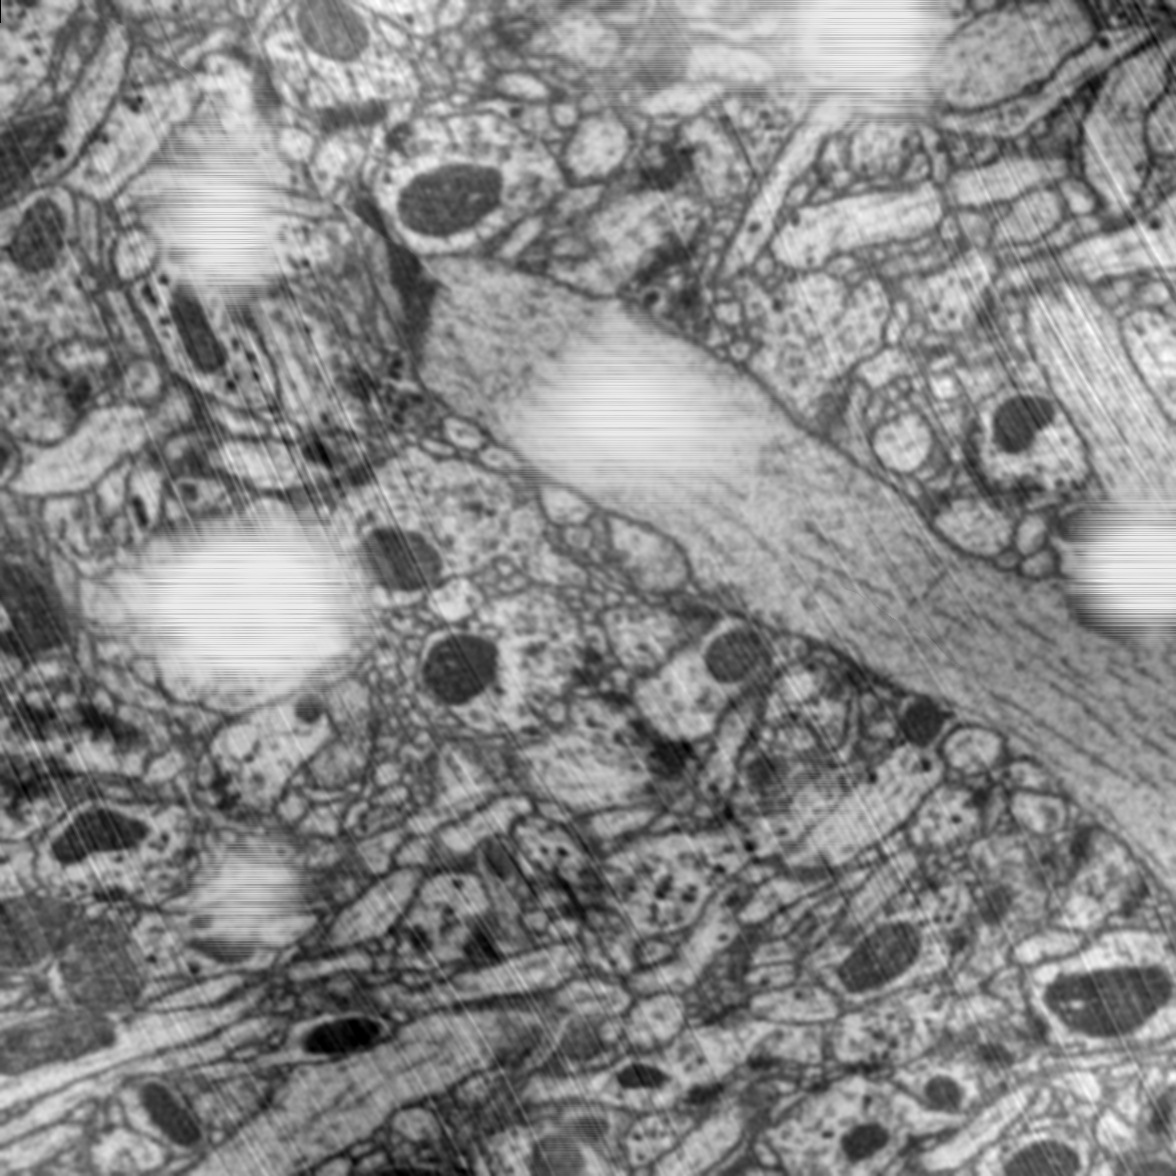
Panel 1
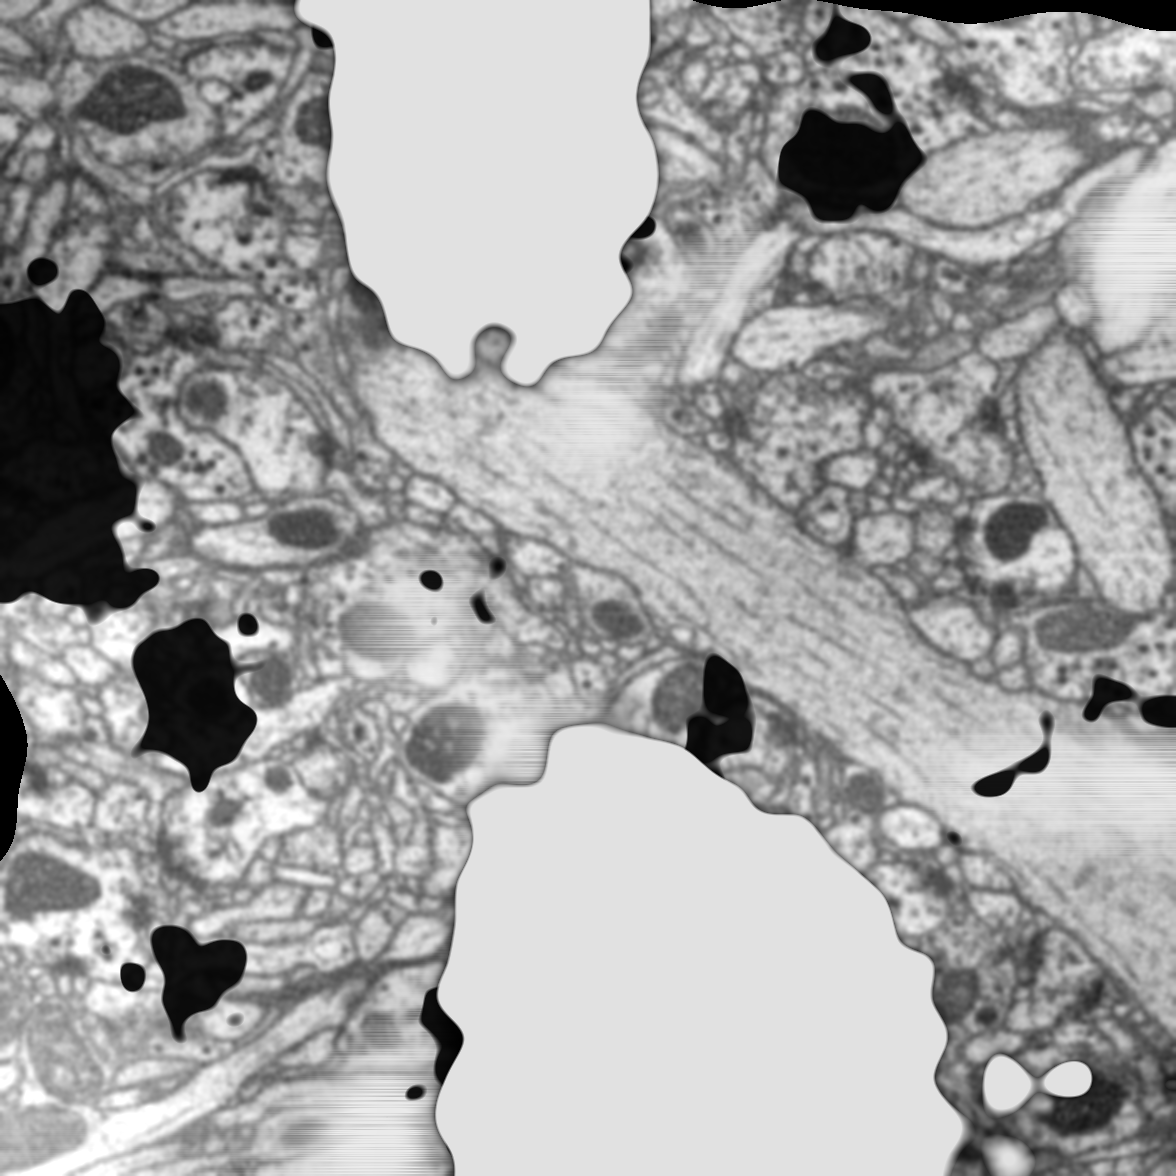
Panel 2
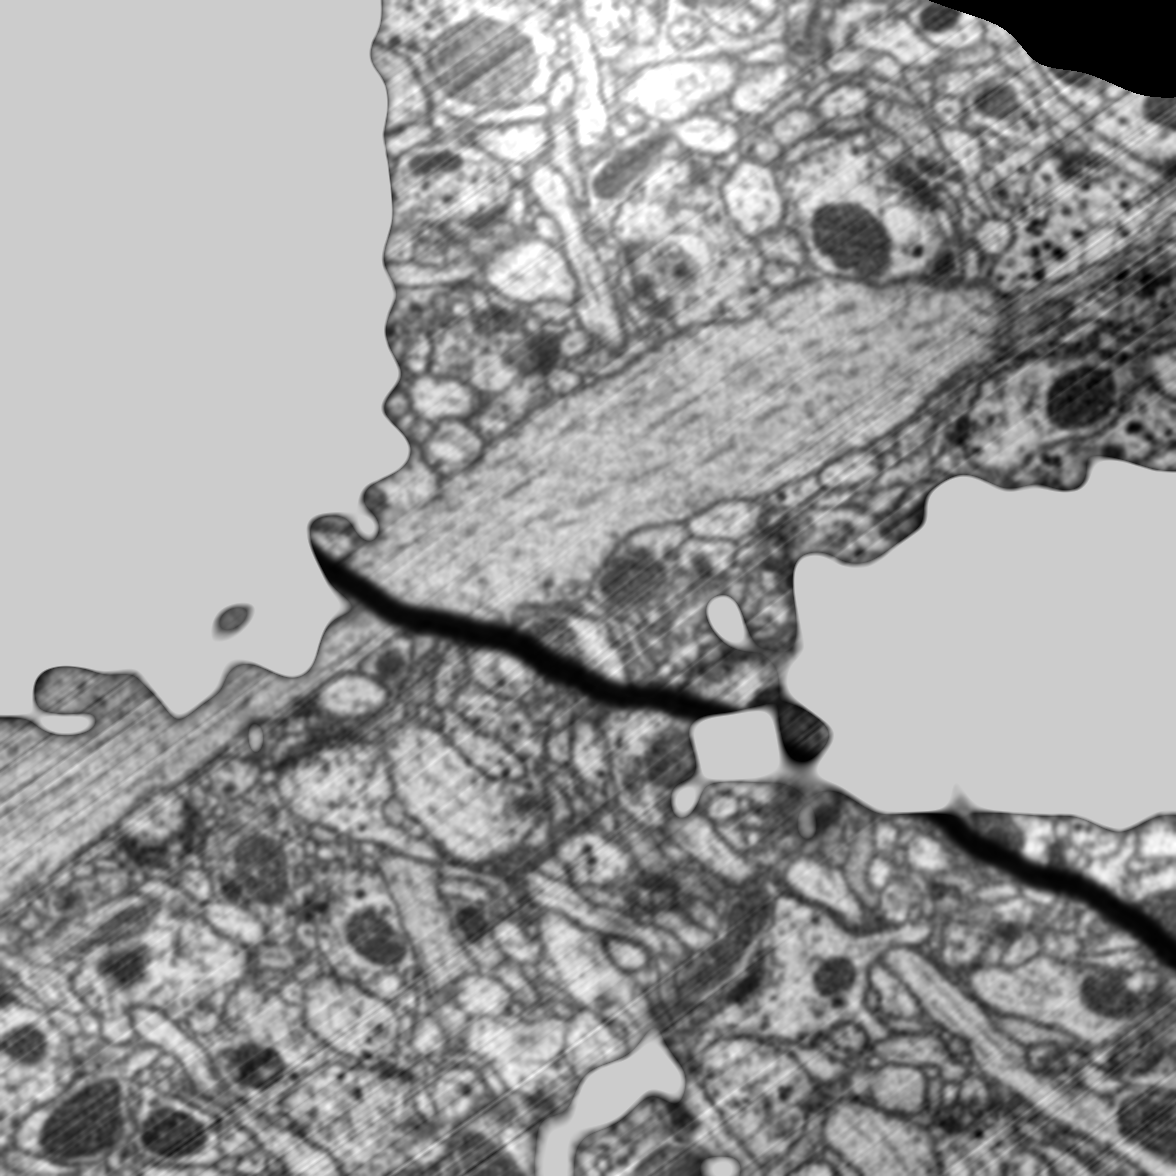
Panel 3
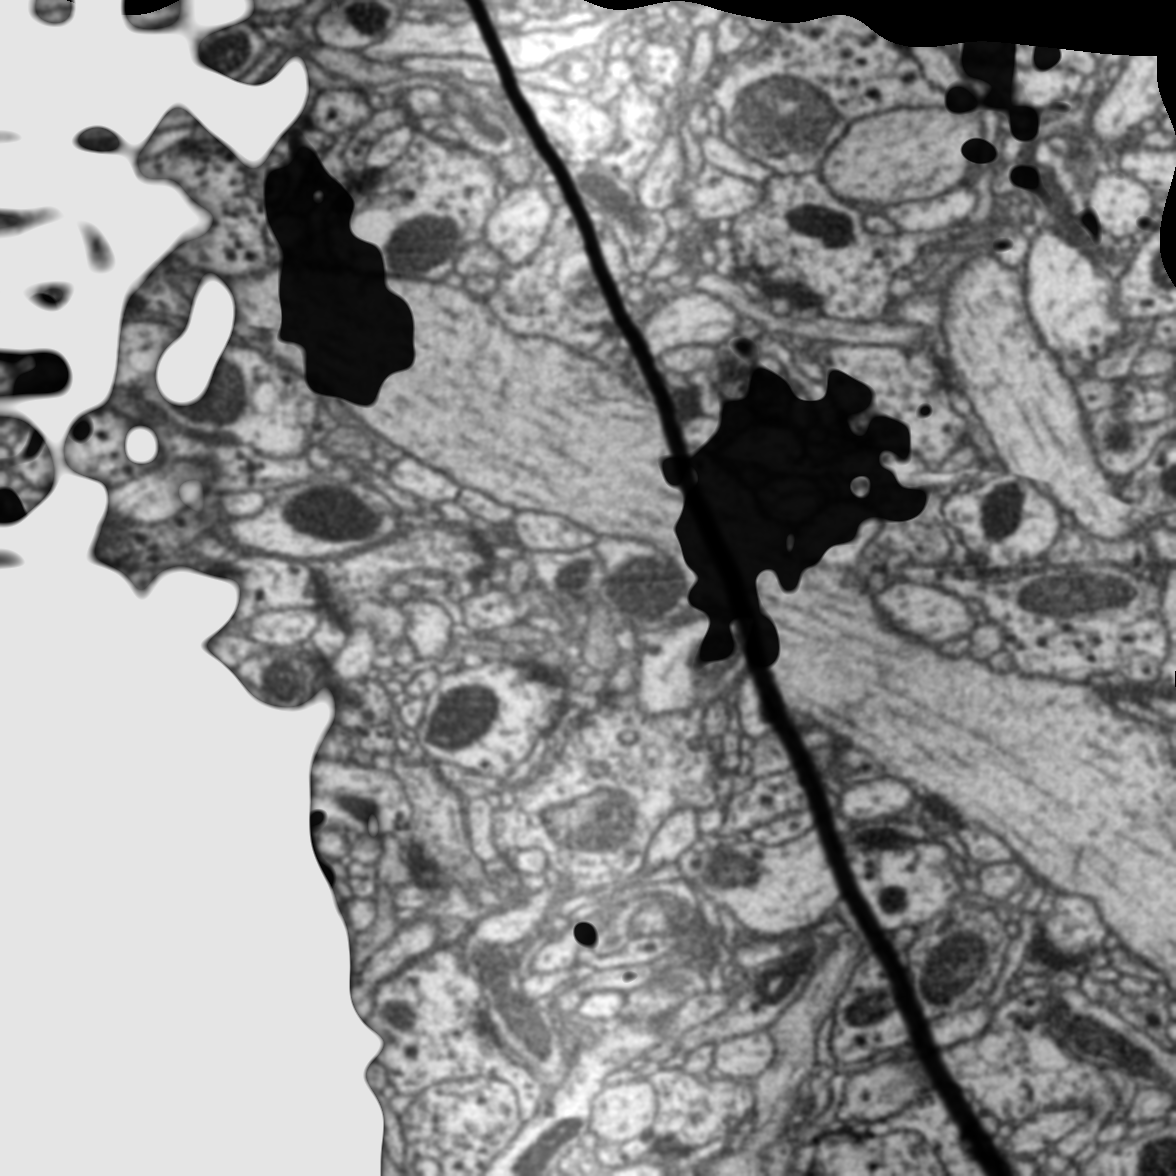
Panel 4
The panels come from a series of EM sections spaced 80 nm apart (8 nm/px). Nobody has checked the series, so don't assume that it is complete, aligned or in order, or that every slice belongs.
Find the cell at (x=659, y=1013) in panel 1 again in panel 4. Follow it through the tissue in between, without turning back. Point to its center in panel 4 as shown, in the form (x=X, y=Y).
(x=622, y=1112)

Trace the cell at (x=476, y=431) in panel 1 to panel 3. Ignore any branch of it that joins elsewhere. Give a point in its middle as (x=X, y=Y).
(x=863, y=465)

